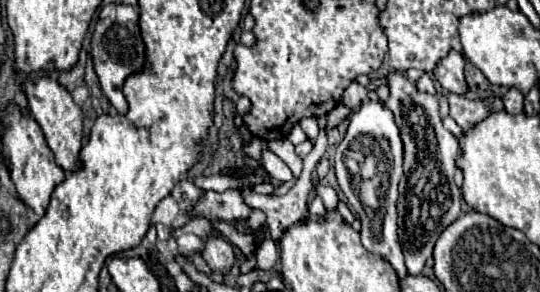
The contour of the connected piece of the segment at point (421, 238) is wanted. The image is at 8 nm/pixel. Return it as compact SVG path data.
M387 72L383 76L391 90L385 106L393 110L395 122L401 130L405 144L405 180L407 188L399 190L397 214L399 214L399 240L405 254L409 274L421 274L427 258L433 254L433 246L449 224L461 214L461 190L453 182L455 160L459 154L457 138L443 128L439 116L439 102L435 96L419 92L405 76Z

